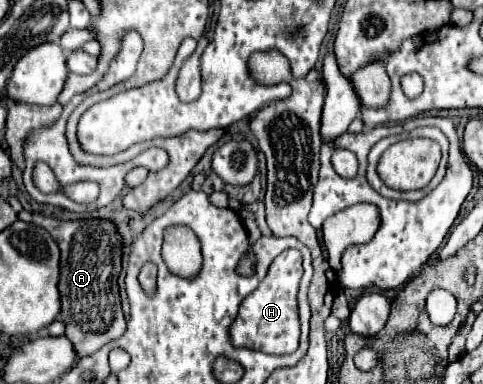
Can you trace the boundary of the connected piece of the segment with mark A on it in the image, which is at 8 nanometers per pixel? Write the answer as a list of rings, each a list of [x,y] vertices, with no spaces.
[[[25,209],[17,217],[21,221],[43,227],[61,249],[59,319],[65,323],[65,335],[73,343],[77,357],[87,357],[103,345],[107,345],[109,341],[119,339],[125,333],[125,319],[117,287],[117,277],[121,271],[121,237],[117,235],[115,227],[103,219],[59,221]]]

